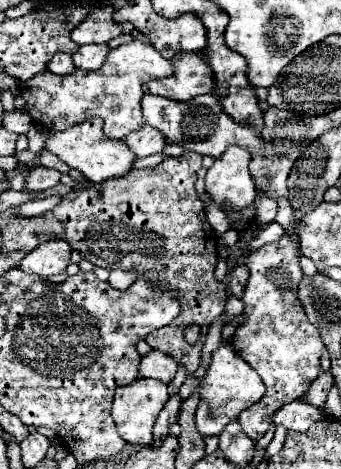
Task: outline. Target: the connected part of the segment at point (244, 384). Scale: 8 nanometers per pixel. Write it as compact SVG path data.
M222 344L214 352L212 364L200 382L200 404L196 410L198 432L204 436L218 436L228 422L236 420L242 410L258 402L264 396L264 392L266 386L262 378L256 374L256 370L248 362L244 362L230 346Z

